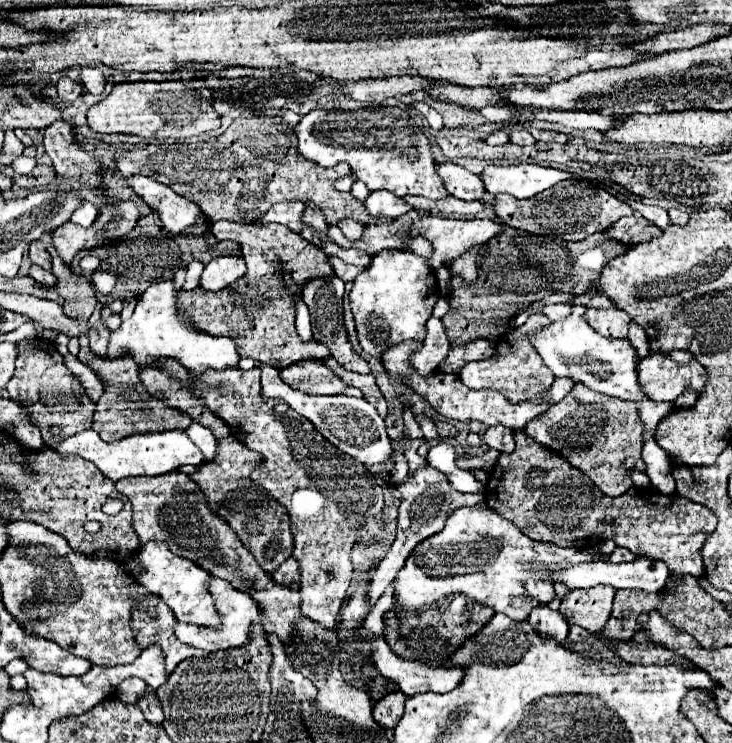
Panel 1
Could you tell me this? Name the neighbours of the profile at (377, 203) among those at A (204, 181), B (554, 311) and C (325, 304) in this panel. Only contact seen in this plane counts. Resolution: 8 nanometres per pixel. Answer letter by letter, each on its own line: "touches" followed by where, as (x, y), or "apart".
A: touches (369, 213)
B: apart
C: apart

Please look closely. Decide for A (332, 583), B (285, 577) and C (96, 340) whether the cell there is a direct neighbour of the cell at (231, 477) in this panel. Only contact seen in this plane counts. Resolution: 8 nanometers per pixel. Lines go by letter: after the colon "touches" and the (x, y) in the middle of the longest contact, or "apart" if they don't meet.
A: touches (266, 489)
B: touches (281, 563)
C: apart

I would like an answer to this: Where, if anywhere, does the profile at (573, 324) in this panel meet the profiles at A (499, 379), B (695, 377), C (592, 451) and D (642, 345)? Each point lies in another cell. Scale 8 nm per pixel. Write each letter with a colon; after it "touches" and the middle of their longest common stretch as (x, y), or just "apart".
A: touches (538, 353)
B: touches (643, 387)
C: touches (620, 399)
D: touches (632, 347)

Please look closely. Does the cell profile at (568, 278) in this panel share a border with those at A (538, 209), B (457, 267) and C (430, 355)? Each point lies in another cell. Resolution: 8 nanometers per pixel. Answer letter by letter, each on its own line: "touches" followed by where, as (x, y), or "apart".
A: touches (551, 235)
B: touches (477, 271)
C: touches (446, 331)

